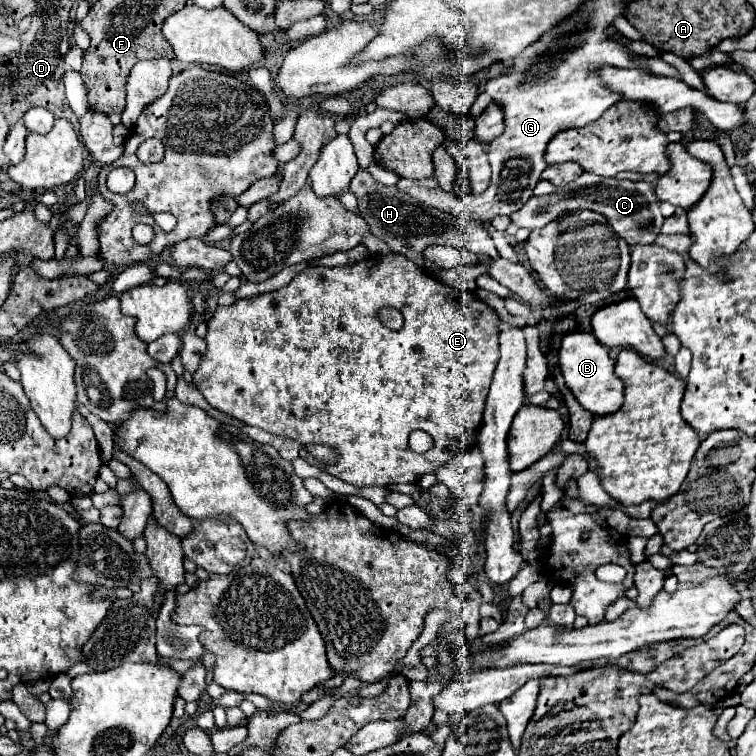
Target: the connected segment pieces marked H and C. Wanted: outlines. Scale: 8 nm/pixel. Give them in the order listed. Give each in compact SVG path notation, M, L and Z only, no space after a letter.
M366 170L356 172L356 176L350 182L350 192L354 192L354 196L358 198L358 212L362 214L362 218L366 218L372 234L384 240L392 248L392 252L398 252L410 260L416 260L422 254L422 250L430 244L454 246L458 250L486 255L494 260L499 258L486 226L470 218L456 218L442 210L420 204L418 200L410 198L408 194L402 194L394 186L378 184Z
M582 174L580 178L570 182L570 186L564 186L562 190L556 188L552 194L532 196L528 204L510 218L518 228L534 230L554 220L560 220L566 212L576 212L576 210L594 210L602 214L608 220L608 224L618 232L618 236L622 236L630 246L654 244L664 222L664 216L660 212L660 202L650 182L598 178L596 174Z

